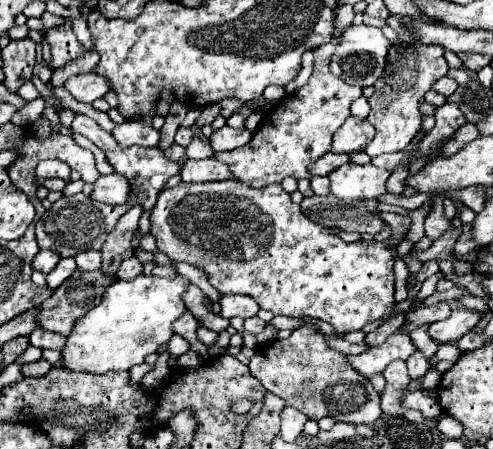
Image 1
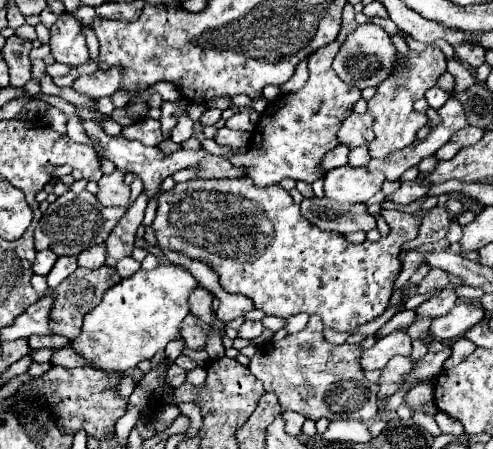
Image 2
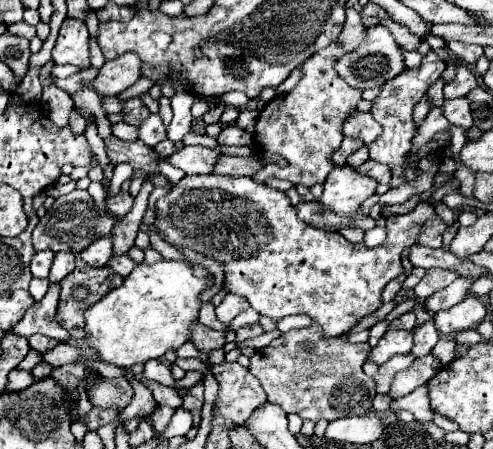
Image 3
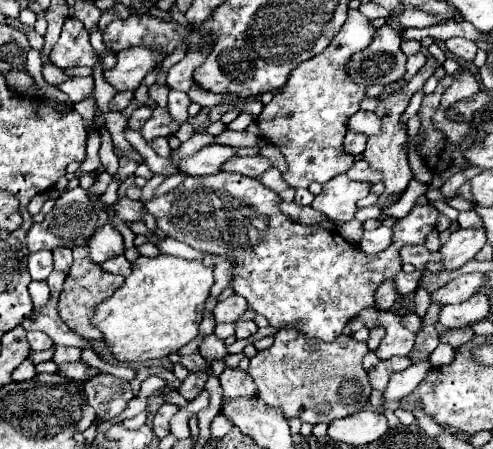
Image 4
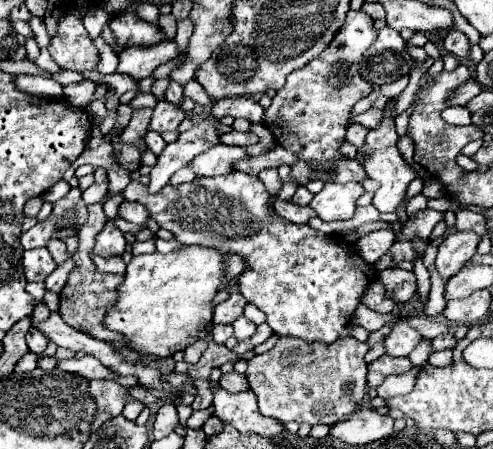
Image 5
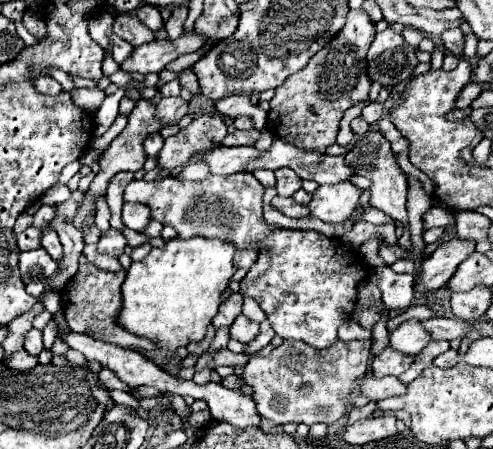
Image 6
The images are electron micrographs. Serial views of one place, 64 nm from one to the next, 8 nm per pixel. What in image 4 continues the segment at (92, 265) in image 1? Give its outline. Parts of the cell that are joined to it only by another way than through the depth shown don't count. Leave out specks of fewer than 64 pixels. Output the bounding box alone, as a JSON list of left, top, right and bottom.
[90,224,124,264]

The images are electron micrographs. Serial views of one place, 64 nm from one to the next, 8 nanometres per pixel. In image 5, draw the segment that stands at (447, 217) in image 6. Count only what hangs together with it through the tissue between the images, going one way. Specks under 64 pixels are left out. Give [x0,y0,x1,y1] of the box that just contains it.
[396,208,444,240]

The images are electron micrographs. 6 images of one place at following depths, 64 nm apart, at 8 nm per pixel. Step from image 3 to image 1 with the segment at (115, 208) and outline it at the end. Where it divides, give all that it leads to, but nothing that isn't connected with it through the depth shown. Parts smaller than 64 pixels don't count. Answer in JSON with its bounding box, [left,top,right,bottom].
[92,174,130,204]

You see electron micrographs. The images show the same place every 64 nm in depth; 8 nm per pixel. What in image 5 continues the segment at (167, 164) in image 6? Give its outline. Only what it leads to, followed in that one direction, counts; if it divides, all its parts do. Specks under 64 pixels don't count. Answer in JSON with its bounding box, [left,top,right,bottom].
[150,120,220,192]

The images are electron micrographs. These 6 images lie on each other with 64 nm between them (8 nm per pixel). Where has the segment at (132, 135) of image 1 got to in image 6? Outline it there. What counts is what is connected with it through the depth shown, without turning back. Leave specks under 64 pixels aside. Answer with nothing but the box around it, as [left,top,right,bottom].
[156,96,188,124]

